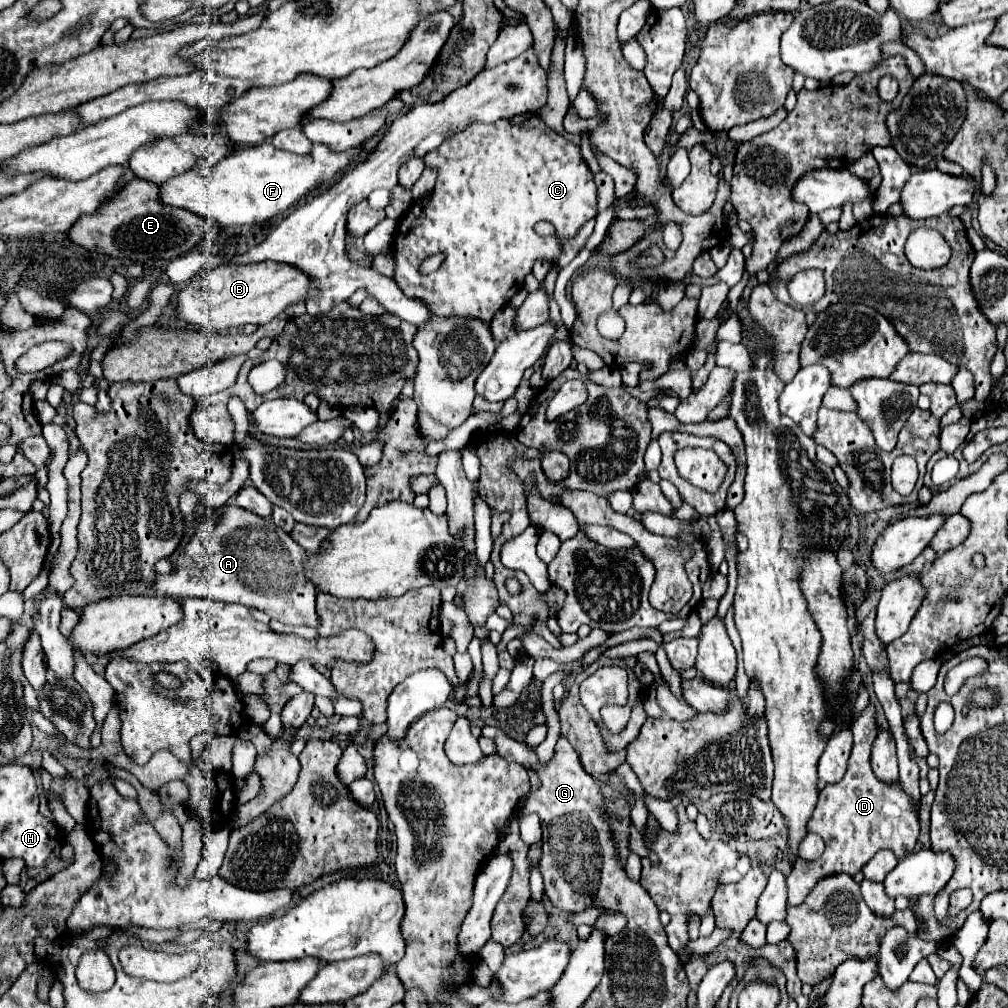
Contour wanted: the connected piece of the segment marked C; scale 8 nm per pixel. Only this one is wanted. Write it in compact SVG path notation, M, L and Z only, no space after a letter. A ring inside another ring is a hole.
M536 113L530 115L528 119L520 121L520 123L514 123L512 119L498 119L496 123L482 123L482 121L474 121L472 125L468 125L464 131L460 133L454 133L450 135L438 149L426 153L422 157L424 165L428 169L436 169L438 177L436 177L436 185L430 193L426 193L422 199L418 201L412 201L408 213L398 221L398 231L396 231L396 237L392 241L392 251L394 251L394 259L396 259L396 267L394 267L394 281L398 281L398 285L402 287L402 291L406 291L408 297L418 297L418 299L424 299L432 313L438 315L438 317L474 317L474 319L480 319L480 321L486 321L490 323L490 319L494 317L494 313L498 309L502 309L504 305L510 303L510 299L524 287L524 277L528 273L532 273L532 267L538 259L544 259L544 261L550 261L550 263L556 263L560 253L562 253L562 241L566 239L572 239L580 227L592 219L594 215L598 215L598 207L596 207L596 185L592 181L592 171L588 169L586 161L582 159L580 155L580 147L574 147L572 143L568 143L564 137L560 137L558 133L554 133ZM538 221L550 221L554 227L556 227L556 235L554 237L540 237L536 235L534 231L534 225ZM436 253L446 253L446 259L442 261L440 269L434 271L434 273L428 273L428 275L422 275L420 273L420 263Z

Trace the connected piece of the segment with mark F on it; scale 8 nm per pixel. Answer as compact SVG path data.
M270 143L252 145L248 149L234 151L214 167L202 163L190 173L182 173L182 177L174 177L174 181L162 183L160 201L190 209L200 217L214 217L222 227L262 223L302 201L312 189L322 187L342 175L352 163L360 161L362 149L364 143L344 151L334 151L324 143L314 143L312 153L296 155L284 149L276 149Z

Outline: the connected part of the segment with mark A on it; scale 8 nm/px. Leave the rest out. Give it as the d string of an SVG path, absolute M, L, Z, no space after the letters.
M236 505L222 507L220 515L214 523L206 517L198 521L196 531L186 543L184 551L178 555L174 563L174 571L168 575L158 575L150 589L154 595L168 595L168 597L204 597L212 601L224 603L238 603L246 605L248 609L258 609L278 619L286 625L306 625L306 627L320 627L320 617L316 613L316 587L304 575L304 563L308 561L308 553L280 527L274 525L272 519L256 517L254 513L240 509Z

